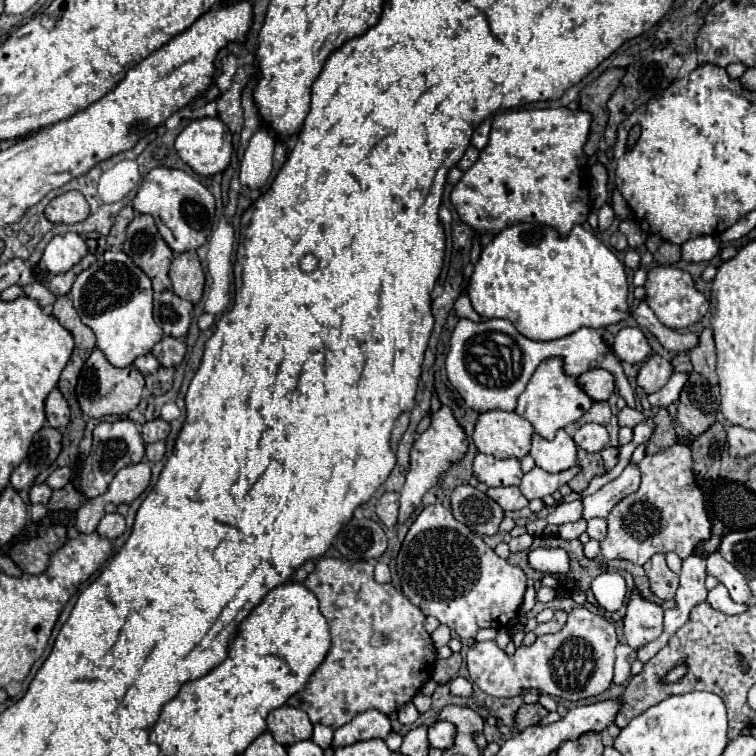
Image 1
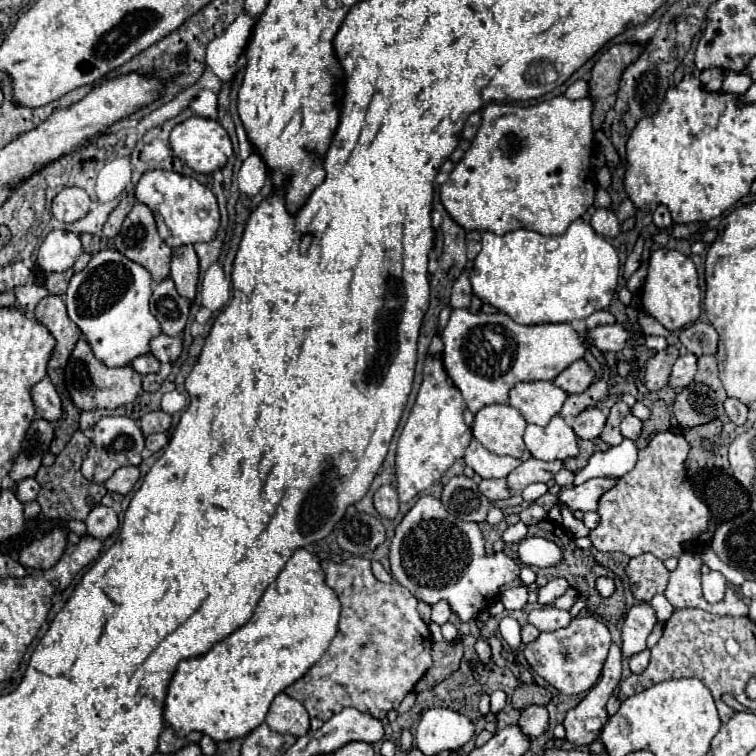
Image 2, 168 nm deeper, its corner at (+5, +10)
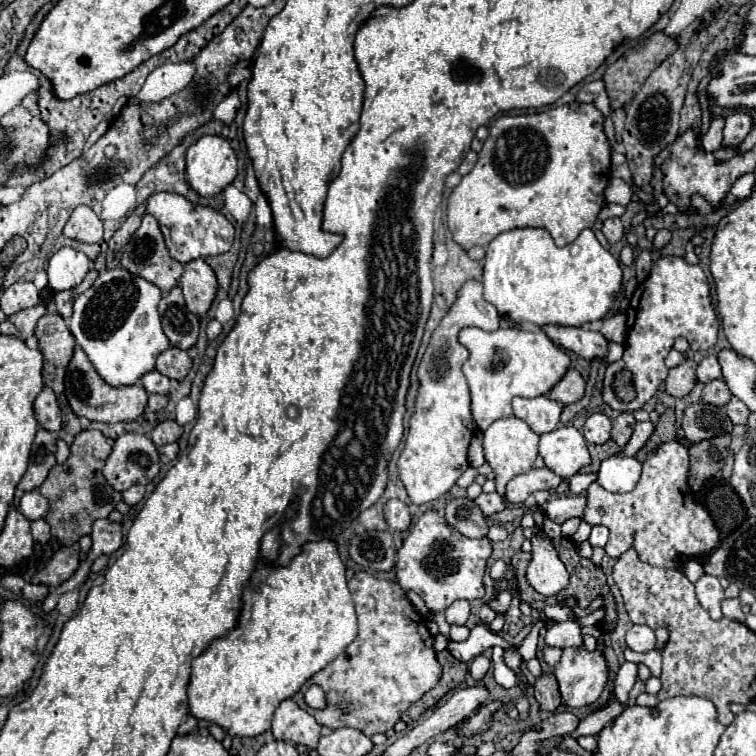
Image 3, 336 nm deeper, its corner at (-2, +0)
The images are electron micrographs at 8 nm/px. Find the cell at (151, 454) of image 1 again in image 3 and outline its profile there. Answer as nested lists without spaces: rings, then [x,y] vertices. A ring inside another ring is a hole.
[[[177,443],[165,444],[159,448],[159,456],[161,456],[161,462],[167,464],[167,462],[173,462],[178,457],[180,452],[179,446]]]

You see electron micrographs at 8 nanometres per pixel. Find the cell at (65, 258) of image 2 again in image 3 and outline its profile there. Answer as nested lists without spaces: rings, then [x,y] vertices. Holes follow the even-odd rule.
[[[61,248],[57,254],[51,256],[47,274],[49,274],[49,288],[55,292],[71,290],[79,286],[85,274],[91,270],[91,262],[83,252],[73,248]]]

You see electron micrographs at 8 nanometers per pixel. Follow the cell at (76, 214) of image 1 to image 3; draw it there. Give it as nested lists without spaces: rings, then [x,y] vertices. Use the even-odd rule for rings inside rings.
[[[77,206],[73,210],[69,222],[65,224],[63,234],[67,238],[93,244],[93,242],[99,242],[103,236],[103,222],[89,206]]]

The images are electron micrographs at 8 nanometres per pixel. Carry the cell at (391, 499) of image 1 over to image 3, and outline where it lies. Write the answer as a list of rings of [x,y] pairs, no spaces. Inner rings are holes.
[[[389,500],[385,504],[385,520],[389,524],[391,532],[403,532],[411,526],[411,512],[409,506],[403,504],[401,500]]]

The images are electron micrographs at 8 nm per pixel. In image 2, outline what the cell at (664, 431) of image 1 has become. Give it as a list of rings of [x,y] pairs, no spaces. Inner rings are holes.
[[[654,400],[652,402],[652,416],[648,422],[644,422],[644,428],[642,428],[642,434],[638,436],[636,440],[636,446],[638,448],[644,448],[648,446],[648,442],[658,434],[658,432],[664,432],[670,428],[670,414],[668,414],[668,408],[664,404],[664,400]]]

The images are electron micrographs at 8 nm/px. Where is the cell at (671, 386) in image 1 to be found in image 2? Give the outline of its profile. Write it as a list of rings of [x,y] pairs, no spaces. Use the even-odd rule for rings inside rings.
[[[684,354],[674,362],[670,378],[668,378],[668,386],[670,388],[688,386],[692,382],[694,374],[696,374],[696,356],[694,354]]]

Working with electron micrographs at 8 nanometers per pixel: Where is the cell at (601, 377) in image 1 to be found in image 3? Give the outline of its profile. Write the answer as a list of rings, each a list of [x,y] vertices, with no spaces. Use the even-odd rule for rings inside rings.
[[[569,368],[565,372],[565,376],[555,384],[555,388],[551,388],[551,392],[547,396],[561,404],[573,404],[573,402],[581,400],[583,392],[585,392],[585,380],[581,378],[581,374],[575,368]]]

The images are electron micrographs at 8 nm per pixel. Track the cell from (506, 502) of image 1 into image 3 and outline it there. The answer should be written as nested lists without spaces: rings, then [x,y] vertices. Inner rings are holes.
[[[493,492],[493,494],[481,494],[481,496],[477,496],[475,498],[475,504],[481,508],[481,512],[485,514],[485,516],[491,516],[491,514],[495,514],[495,512],[501,512],[503,508],[505,508],[505,502],[501,500],[501,496],[497,494],[497,492]]]

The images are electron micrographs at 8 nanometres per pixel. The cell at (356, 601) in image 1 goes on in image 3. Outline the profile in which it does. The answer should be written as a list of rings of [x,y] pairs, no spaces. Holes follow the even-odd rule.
[[[361,570],[361,572],[355,572],[355,576],[349,580],[349,590],[353,594],[357,622],[359,622],[357,638],[347,646],[347,650],[341,656],[337,656],[331,664],[327,664],[323,670],[319,670],[315,676],[311,676],[293,694],[293,700],[303,710],[307,710],[321,726],[329,726],[331,730],[349,726],[349,728],[361,730],[365,736],[373,736],[373,734],[391,730],[393,724],[403,716],[403,712],[439,682],[441,664],[435,658],[433,636],[425,626],[425,618],[417,610],[413,616],[413,604],[407,600],[407,596],[399,584],[387,582],[383,578],[375,578],[373,574]],[[313,684],[321,686],[327,696],[327,708],[323,708],[323,710],[313,710],[303,700],[303,694]]]

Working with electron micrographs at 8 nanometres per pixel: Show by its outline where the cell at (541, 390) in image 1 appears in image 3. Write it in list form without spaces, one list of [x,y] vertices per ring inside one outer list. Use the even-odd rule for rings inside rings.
[[[537,396],[537,398],[515,398],[513,400],[513,414],[527,422],[533,432],[545,434],[557,428],[559,416],[561,416],[563,404],[547,398],[547,396]]]

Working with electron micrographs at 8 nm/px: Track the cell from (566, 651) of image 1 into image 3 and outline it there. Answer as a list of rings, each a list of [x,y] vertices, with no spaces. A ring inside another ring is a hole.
[[[565,648],[563,658],[555,668],[555,676],[559,682],[561,698],[567,706],[579,708],[593,704],[607,684],[607,662],[601,652],[587,652],[585,648]]]

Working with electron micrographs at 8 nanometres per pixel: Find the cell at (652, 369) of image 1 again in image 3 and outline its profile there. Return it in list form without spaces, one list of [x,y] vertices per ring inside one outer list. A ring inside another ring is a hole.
[[[685,360],[683,364],[671,368],[669,376],[665,380],[667,394],[671,394],[673,398],[687,396],[693,390],[693,386],[697,384],[697,380],[695,380],[695,368],[697,368],[697,364],[693,360]]]

